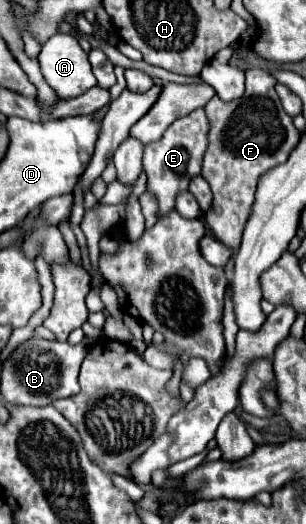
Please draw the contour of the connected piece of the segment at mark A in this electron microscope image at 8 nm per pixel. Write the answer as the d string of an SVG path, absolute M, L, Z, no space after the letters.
M54 34L42 46L38 62L44 80L60 98L72 98L96 84L88 54L80 48L72 34Z

